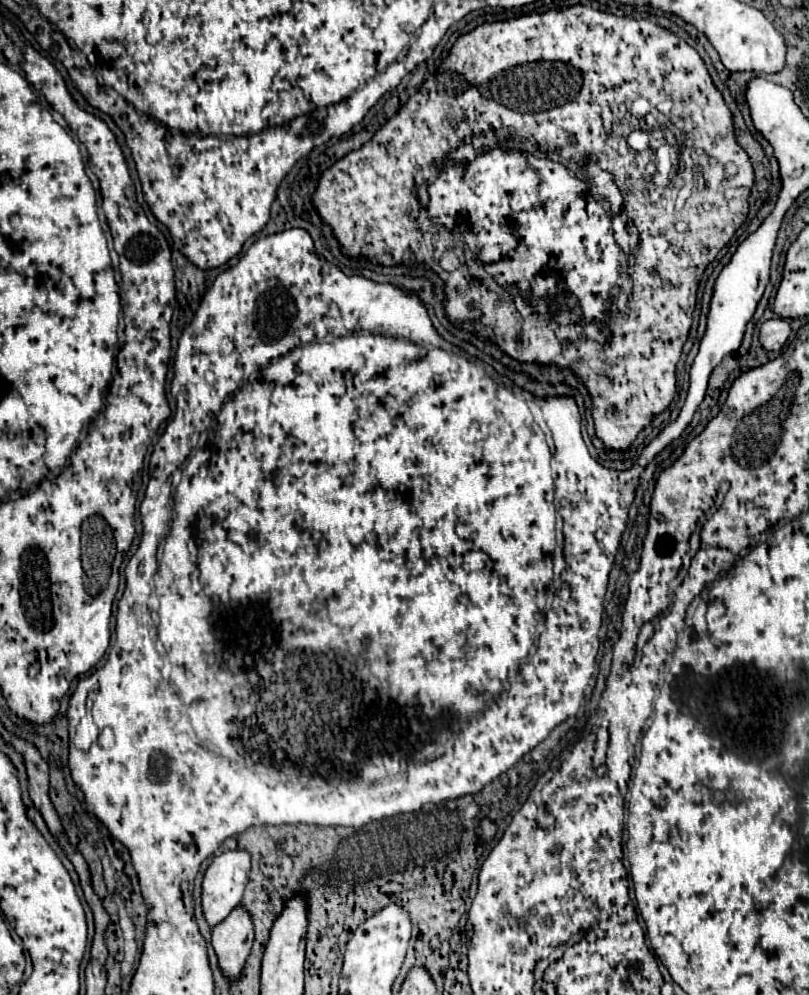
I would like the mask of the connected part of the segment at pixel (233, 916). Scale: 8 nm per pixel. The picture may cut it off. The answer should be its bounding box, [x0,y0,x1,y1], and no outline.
[212,907,254,979]

